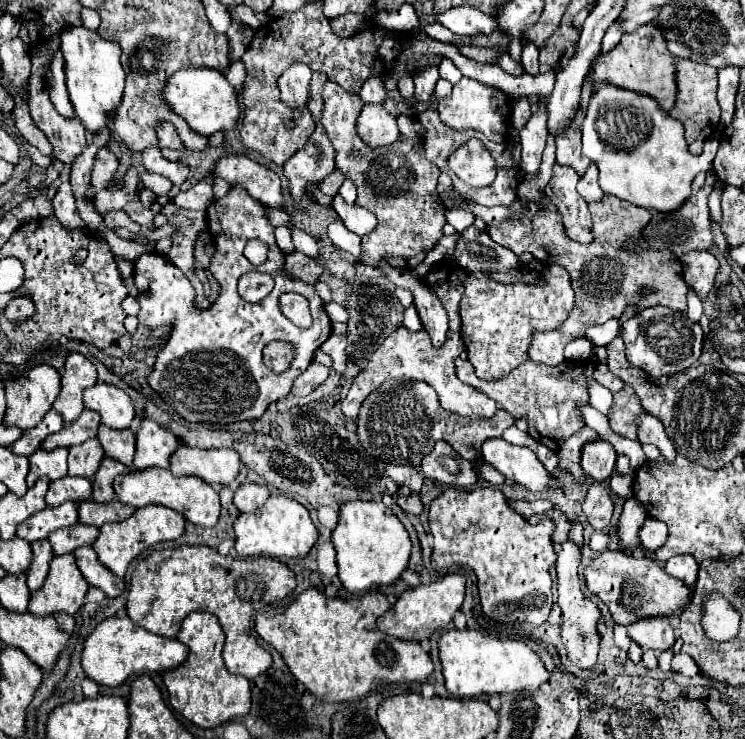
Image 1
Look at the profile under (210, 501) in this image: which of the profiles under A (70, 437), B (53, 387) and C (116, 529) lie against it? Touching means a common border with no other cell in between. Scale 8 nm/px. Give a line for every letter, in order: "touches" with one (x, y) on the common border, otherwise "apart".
A: apart
B: apart
C: touches (165, 507)

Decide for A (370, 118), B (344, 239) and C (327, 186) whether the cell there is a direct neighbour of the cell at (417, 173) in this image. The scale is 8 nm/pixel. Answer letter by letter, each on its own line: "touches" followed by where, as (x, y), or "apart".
A: touches (365, 141)
B: touches (361, 250)
C: touches (342, 173)

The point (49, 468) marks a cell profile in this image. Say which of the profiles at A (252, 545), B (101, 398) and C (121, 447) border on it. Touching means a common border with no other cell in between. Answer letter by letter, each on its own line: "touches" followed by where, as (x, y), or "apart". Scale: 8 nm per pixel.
A: apart
B: apart
C: apart

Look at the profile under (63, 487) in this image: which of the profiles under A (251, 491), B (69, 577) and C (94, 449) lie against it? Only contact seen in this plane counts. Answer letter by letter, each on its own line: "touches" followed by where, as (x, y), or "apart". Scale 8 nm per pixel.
A: apart
B: apart
C: touches (80, 476)

